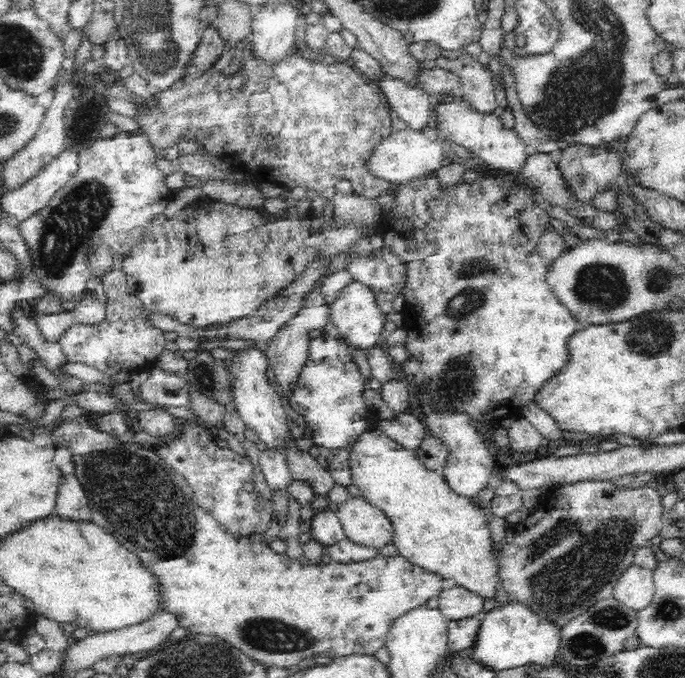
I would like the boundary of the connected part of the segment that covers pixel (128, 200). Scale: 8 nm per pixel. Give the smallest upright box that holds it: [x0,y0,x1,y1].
[15,132,172,300]

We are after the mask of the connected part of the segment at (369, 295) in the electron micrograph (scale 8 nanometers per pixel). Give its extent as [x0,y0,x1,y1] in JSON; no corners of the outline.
[330,280,385,349]

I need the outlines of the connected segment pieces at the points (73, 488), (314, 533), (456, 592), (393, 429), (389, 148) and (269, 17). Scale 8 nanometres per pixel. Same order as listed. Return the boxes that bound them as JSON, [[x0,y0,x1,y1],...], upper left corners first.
[[55,473,92,521],[300,509,346,547],[438,585,484,622],[377,412,428,452],[368,129,448,185],[251,2,298,61]]

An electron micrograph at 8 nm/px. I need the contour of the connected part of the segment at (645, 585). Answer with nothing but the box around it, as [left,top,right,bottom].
[613,563,655,613]

